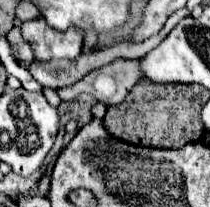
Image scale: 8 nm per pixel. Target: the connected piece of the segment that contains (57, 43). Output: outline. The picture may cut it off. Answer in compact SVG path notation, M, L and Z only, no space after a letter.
M42 16L28 20L22 24L22 34L30 42L36 60L52 60L66 58L76 60L82 54L82 36L78 28L68 28L66 32L58 32L42 20Z

